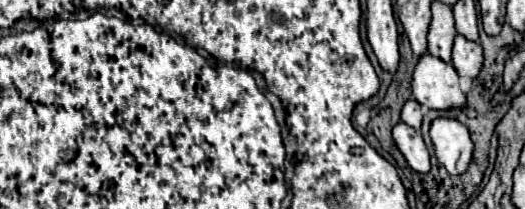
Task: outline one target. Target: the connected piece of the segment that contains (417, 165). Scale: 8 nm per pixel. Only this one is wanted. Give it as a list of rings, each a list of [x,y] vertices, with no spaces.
[[[399,123],[393,127],[393,139],[403,157],[407,159],[409,167],[417,173],[429,173],[431,163],[429,163],[429,151],[423,143],[423,137],[419,131],[411,129],[405,123]]]

